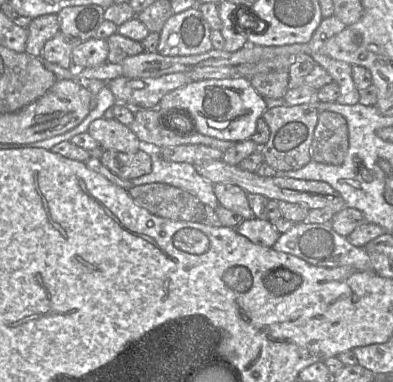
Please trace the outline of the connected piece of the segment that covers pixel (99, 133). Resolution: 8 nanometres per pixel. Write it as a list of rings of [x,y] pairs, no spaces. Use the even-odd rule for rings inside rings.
[[[115,118],[94,120],[89,125],[87,133],[104,151],[132,153],[141,149],[141,142],[130,127],[123,125]]]

